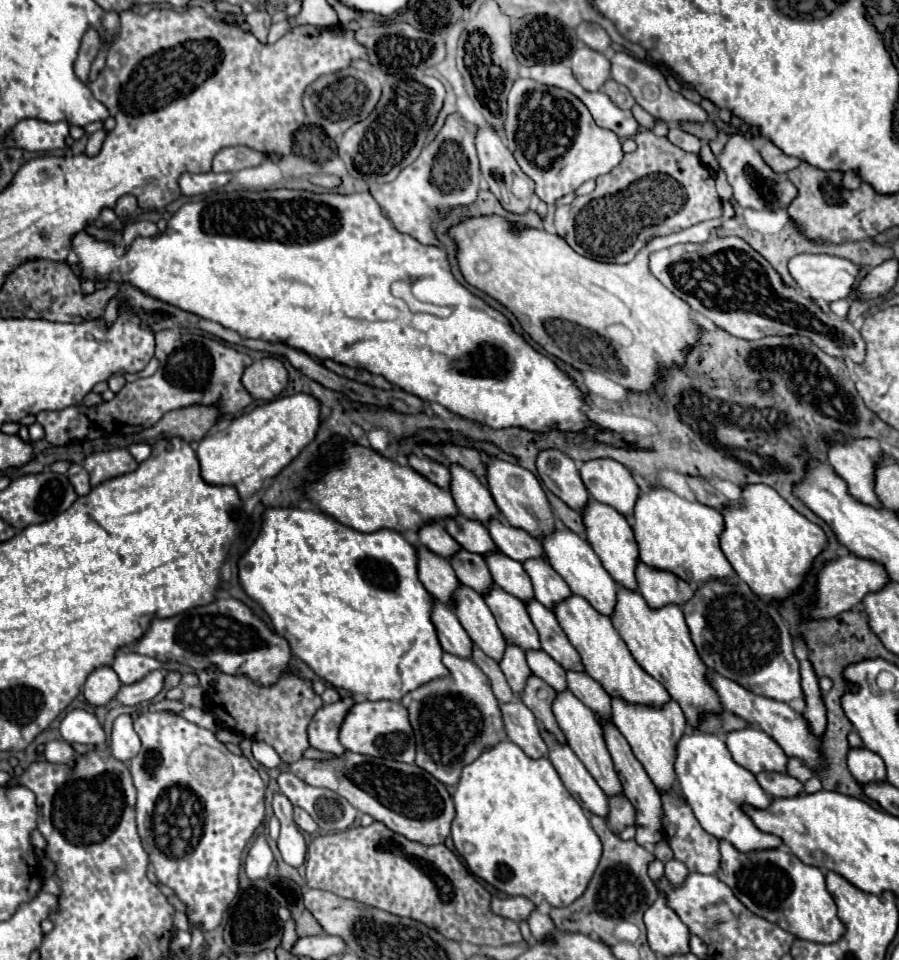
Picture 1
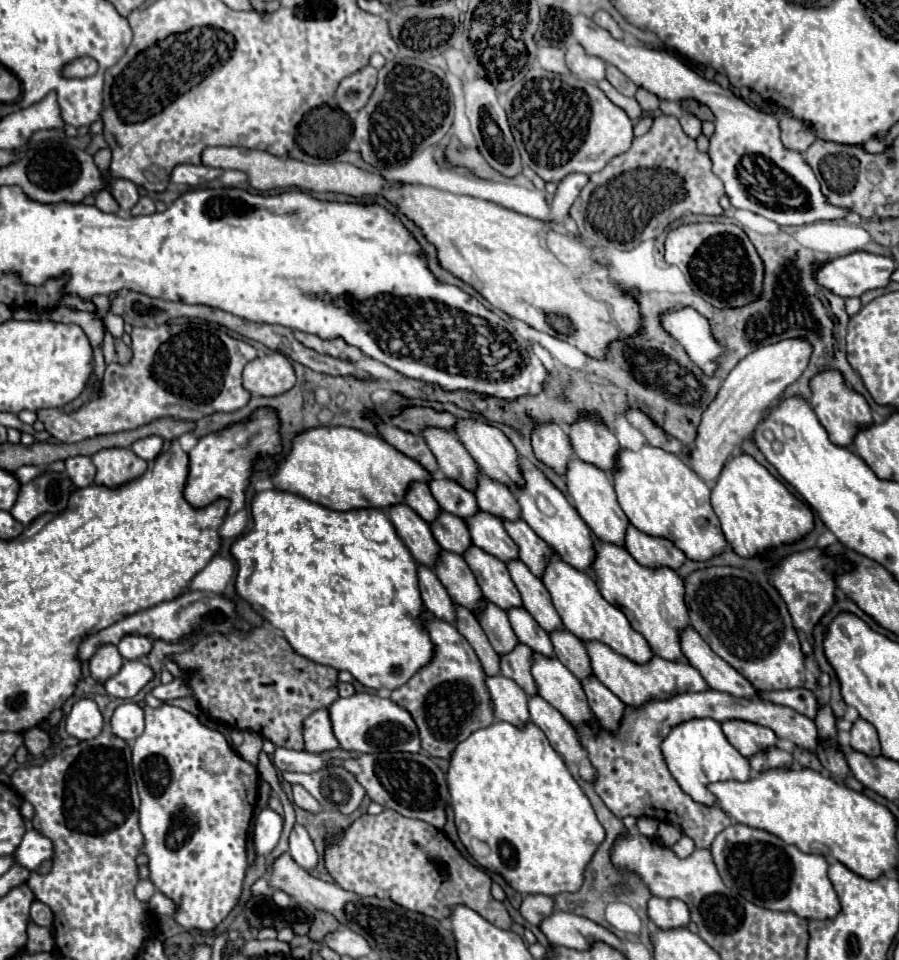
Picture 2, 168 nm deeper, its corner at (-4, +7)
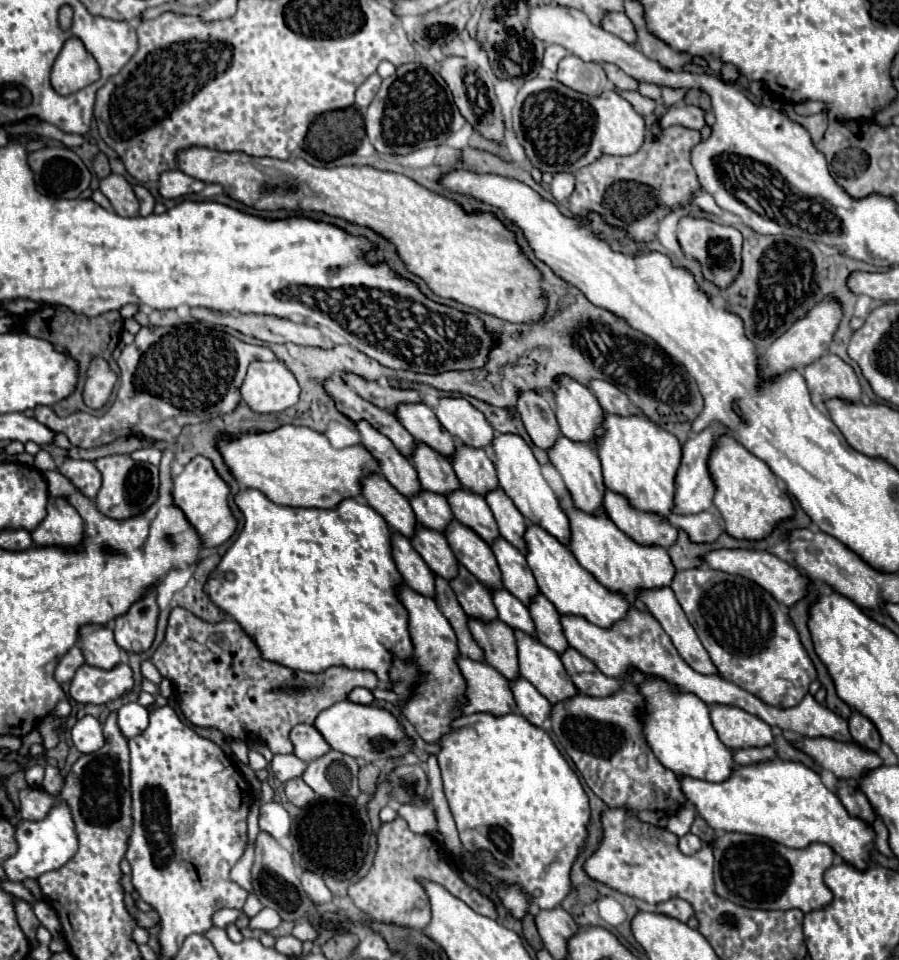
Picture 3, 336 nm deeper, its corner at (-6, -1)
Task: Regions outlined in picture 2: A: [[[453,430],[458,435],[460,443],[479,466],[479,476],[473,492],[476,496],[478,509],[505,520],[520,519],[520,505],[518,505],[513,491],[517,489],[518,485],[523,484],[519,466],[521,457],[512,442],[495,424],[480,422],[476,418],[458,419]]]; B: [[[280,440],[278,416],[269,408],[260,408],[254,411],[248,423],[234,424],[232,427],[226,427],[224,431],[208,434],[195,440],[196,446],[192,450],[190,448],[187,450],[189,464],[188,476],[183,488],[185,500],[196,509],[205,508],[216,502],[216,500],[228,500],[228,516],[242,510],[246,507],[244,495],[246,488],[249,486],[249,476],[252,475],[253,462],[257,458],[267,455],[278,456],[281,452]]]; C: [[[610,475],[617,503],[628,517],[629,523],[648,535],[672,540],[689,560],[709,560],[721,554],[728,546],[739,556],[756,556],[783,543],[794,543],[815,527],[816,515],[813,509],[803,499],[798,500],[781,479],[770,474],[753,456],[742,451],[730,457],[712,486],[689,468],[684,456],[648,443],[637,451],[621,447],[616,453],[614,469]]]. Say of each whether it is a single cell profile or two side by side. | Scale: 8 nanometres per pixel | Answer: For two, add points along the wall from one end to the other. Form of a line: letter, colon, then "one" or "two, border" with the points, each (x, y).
A: two, border (479, 471), (497, 479), (512, 491)
B: one
C: two, border (711, 486), (710, 502), (718, 518), (724, 539), (729, 545)

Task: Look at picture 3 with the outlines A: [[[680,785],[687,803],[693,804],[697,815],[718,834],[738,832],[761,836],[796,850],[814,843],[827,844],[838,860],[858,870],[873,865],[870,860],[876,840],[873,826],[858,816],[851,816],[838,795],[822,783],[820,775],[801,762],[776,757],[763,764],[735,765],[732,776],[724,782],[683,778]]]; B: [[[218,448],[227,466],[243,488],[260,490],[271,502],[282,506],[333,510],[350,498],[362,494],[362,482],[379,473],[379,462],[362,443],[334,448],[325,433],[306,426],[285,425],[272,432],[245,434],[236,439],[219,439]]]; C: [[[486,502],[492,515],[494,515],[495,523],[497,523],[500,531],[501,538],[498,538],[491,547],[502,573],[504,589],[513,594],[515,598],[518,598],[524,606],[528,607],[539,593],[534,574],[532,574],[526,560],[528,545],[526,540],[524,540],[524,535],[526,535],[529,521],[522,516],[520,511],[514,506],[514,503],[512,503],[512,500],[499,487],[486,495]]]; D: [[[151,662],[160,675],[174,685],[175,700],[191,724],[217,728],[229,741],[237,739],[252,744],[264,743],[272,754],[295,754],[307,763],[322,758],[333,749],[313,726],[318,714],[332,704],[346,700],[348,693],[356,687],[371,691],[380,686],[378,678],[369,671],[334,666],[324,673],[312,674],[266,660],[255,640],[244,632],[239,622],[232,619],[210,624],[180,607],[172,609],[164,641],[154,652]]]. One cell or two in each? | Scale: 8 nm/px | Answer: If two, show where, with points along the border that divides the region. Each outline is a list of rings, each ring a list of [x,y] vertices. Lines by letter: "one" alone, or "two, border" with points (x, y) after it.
A: one
B: one
C: two, border (501, 538), (507, 540), (525, 555)
D: two, border (312, 725), (309, 723), (298, 723), (289, 732), (293, 753)

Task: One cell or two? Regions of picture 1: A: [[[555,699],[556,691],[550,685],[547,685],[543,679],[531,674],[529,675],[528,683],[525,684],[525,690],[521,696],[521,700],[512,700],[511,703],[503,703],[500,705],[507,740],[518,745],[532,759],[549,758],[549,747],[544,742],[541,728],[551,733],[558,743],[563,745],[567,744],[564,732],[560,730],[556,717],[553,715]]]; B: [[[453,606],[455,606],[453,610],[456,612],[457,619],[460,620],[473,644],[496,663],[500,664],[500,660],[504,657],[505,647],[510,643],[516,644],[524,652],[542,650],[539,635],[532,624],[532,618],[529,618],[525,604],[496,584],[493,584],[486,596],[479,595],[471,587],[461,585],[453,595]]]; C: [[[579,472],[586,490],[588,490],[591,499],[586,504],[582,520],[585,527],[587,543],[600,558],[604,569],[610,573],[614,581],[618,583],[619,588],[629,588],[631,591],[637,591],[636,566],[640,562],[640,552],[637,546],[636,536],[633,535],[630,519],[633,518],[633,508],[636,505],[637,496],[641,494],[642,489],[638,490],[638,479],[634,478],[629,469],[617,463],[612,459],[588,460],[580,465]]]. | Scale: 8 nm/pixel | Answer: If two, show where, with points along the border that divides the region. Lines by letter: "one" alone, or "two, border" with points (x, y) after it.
A: two, border (521, 699), (532, 713), (541, 727)
B: two, border (484, 596), (483, 601), (495, 619), (497, 627), (501, 634), (510, 642)
C: two, border (591, 498), (609, 504), (629, 519)

